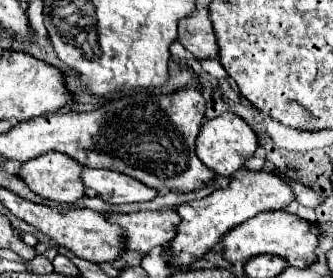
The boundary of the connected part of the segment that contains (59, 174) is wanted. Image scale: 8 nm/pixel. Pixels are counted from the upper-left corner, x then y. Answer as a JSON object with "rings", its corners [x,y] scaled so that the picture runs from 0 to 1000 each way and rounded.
{"rings":[[[144,547],[66,590],[60,640],[120,705],[174,727],[234,727],[258,712],[258,669],[246,662],[240,583],[222,583],[204,554]]]}

